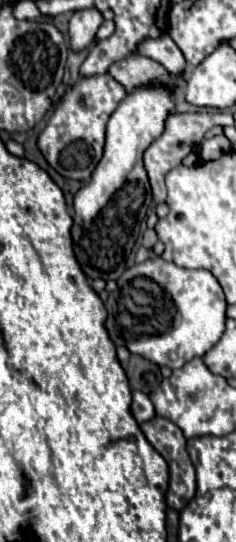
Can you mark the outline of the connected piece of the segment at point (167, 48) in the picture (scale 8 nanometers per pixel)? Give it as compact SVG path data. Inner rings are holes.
M163 33L157 39L151 39L151 37L143 39L137 45L137 53L161 63L169 73L179 73L179 69L187 69L187 61L181 49L175 45L175 41L167 33Z

